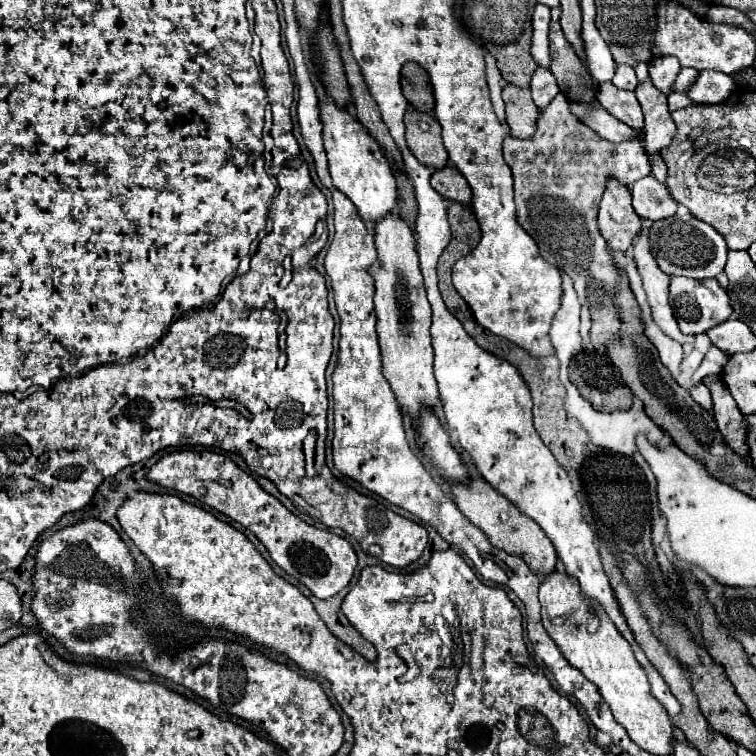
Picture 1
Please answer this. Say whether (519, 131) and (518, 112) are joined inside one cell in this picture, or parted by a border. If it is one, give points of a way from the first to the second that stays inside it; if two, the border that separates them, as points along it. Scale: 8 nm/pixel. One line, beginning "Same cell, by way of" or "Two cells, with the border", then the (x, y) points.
Same cell, by way of (521, 122)

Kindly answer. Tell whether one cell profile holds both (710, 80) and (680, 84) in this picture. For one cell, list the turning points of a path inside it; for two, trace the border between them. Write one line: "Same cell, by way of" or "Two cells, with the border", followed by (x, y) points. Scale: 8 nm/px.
Two cells, with the border (687, 93), (688, 88), (691, 88), (691, 85), (695, 83), (700, 72)

